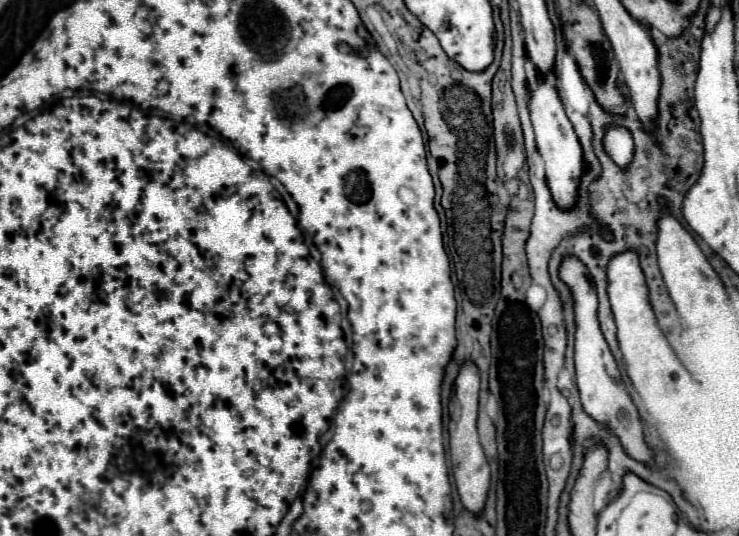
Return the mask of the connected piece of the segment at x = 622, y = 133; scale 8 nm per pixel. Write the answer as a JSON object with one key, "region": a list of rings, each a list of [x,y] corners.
{"region":[[[610,127],[604,135],[604,149],[618,167],[626,167],[634,155],[634,141],[626,129]]]}

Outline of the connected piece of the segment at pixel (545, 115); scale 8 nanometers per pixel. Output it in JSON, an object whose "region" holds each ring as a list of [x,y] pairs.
{"region":[[[538,77],[538,87],[534,91],[530,91],[528,109],[530,109],[534,133],[536,133],[538,151],[542,155],[542,159],[546,161],[546,181],[552,191],[552,199],[558,205],[558,209],[570,211],[578,201],[580,177],[586,171],[586,161],[582,155],[582,145],[578,141],[578,135],[564,113],[564,107],[562,107],[562,101],[560,101],[556,89],[550,85],[548,79]]]}

